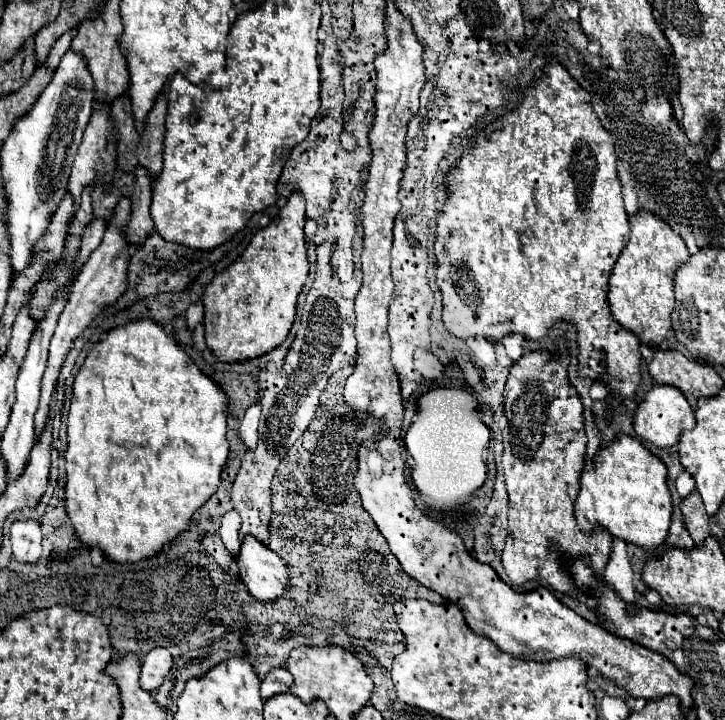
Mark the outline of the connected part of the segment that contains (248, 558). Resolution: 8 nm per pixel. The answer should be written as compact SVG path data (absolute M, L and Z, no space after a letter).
M243 538L235 562L239 566L241 582L259 600L279 598L289 586L287 564L279 554L255 538Z

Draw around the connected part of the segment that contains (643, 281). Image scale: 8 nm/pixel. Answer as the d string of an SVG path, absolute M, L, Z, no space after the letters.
M637 210L631 218L629 244L619 254L611 280L609 280L609 306L615 322L625 330L633 332L641 344L649 348L661 348L671 330L671 312L675 306L673 278L675 270L689 262L691 254L679 234L671 230L667 222L651 212Z

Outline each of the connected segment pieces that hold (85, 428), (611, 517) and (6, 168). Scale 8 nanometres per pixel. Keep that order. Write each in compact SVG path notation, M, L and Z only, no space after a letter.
M141 318L135 322L127 322L123 326L111 328L101 342L95 342L87 355L84 364L75 376L73 382L73 402L69 408L69 422L67 422L67 486L65 486L65 498L67 498L67 514L73 522L73 528L81 542L87 546L101 546L101 550L113 560L113 562L139 562L141 558L149 558L157 554L163 544L171 542L177 534L189 528L189 520L195 510L199 510L211 494L215 494L221 472L229 456L229 440L227 440L227 406L229 396L225 390L209 376L205 376L193 358L185 352L185 348L179 344L175 332L167 332L161 324L157 324L151 318Z
M621 434L611 446L597 452L593 468L581 472L575 518L585 534L591 534L595 528L605 528L611 536L627 544L655 550L665 544L671 524L671 494L667 488L665 464L639 440Z
M67 50L47 88L35 104L15 120L9 138L1 146L1 176L9 200L9 236L13 274L21 272L31 256L35 242L47 230L49 216L65 194L73 158L83 130L93 112L93 78L85 70L81 54Z

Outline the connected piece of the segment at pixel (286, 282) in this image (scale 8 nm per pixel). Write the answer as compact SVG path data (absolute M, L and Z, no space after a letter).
M295 190L271 224L255 232L245 252L205 288L205 340L219 360L235 362L263 356L287 338L295 320L297 296L309 274L303 226L305 198Z

